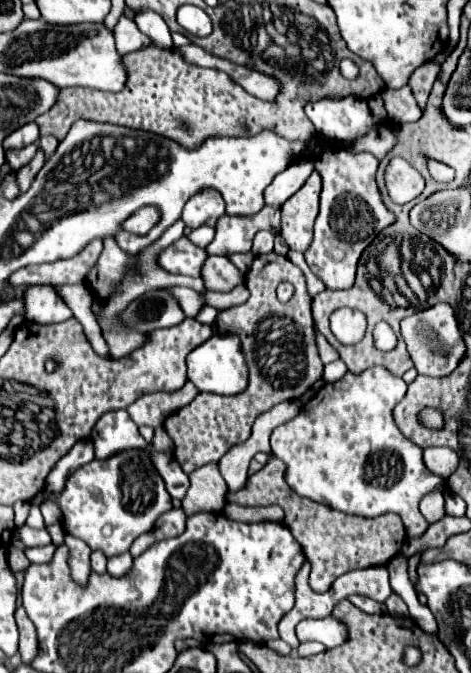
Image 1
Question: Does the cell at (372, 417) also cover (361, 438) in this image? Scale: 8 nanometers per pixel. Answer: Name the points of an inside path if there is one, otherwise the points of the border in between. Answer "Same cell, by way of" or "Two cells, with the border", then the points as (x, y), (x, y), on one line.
Same cell, by way of (371, 429)

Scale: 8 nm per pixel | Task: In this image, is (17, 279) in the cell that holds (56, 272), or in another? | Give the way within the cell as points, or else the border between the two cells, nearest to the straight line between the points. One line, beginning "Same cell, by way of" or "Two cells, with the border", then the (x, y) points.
Same cell, by way of (44, 277)

